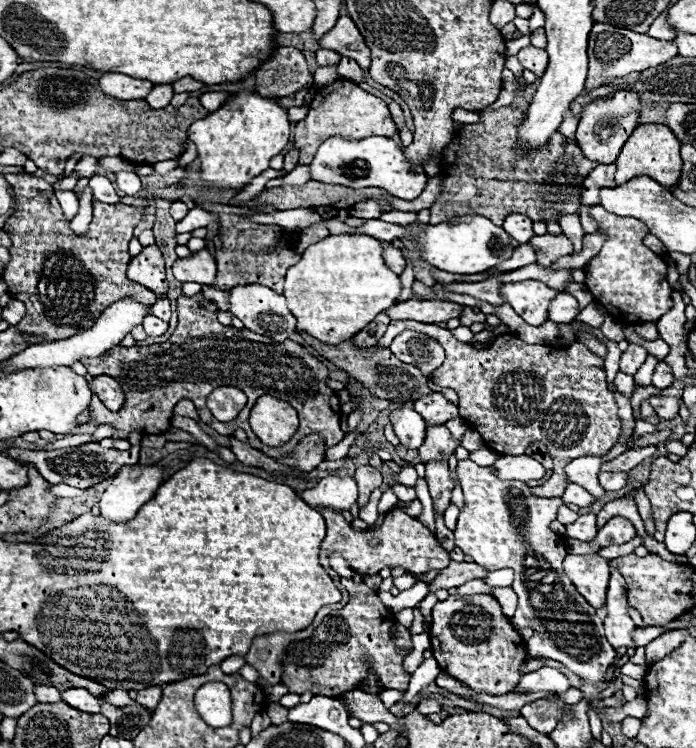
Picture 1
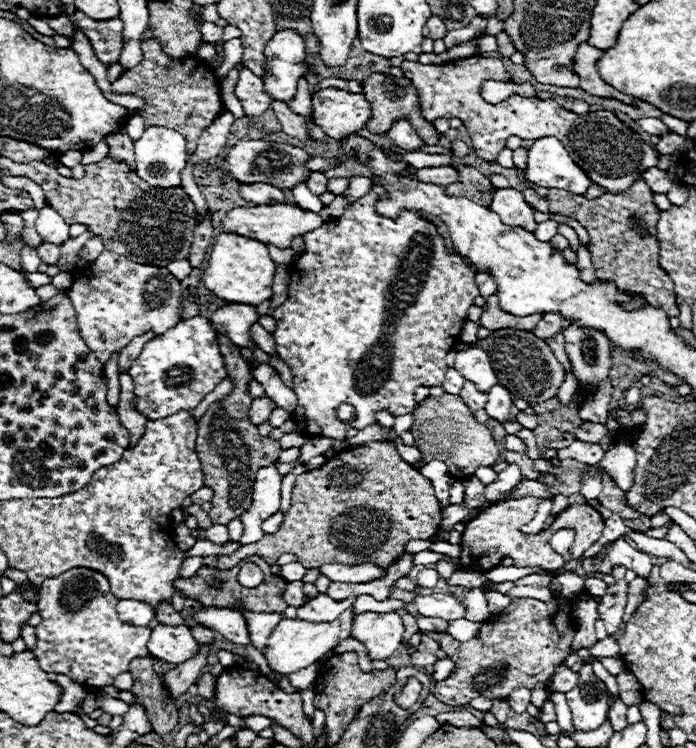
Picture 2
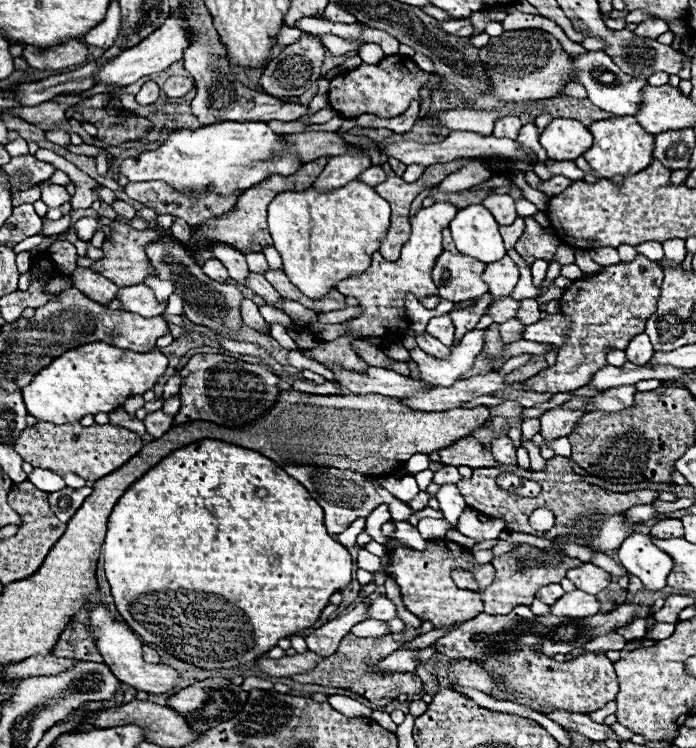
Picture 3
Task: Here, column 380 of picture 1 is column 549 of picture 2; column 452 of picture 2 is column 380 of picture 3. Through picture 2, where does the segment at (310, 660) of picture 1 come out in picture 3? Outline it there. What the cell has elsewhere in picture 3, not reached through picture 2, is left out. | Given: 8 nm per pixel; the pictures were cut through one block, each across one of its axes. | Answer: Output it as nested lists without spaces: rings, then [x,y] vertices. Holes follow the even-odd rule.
[[[408,620],[404,632],[400,634],[388,634],[382,638],[358,638],[354,634],[346,634],[340,642],[340,648],[336,650],[336,654],[320,660],[316,664],[316,668],[290,676],[296,682],[302,684],[318,684],[318,686],[330,686],[330,688],[346,688],[350,692],[356,692],[358,696],[370,700],[376,706],[388,706],[396,696],[400,694],[418,694],[422,692],[422,680],[414,674],[414,672],[378,672],[376,664],[380,660],[384,660],[388,654],[392,654],[394,650],[398,650],[402,644],[414,640],[418,634],[418,628],[422,626],[422,622],[416,620]]]

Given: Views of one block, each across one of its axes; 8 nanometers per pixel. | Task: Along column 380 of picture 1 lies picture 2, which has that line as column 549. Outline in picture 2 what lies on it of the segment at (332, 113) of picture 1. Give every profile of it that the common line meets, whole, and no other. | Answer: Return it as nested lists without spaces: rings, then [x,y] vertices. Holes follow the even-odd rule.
[[[472,56],[468,60],[452,60],[448,64],[424,66],[418,62],[402,62],[404,78],[416,84],[420,92],[420,110],[426,120],[436,118],[460,118],[470,132],[476,156],[484,160],[496,160],[506,140],[518,136],[522,140],[538,140],[544,136],[556,136],[570,152],[572,160],[592,176],[592,182],[602,186],[606,192],[624,192],[634,180],[640,178],[640,172],[658,166],[658,152],[640,138],[638,132],[626,128],[612,112],[588,112],[586,116],[576,116],[554,100],[524,98],[518,94],[508,96],[500,104],[488,104],[480,96],[480,86],[484,80],[512,82],[512,76],[506,72],[506,66],[498,58]]]

